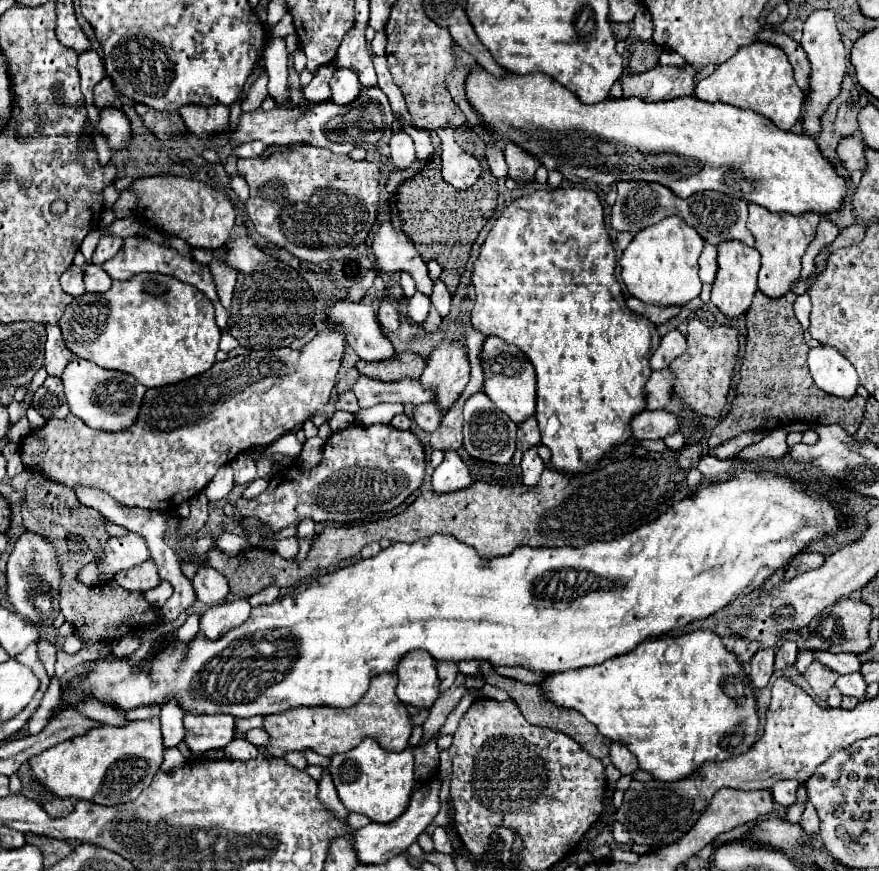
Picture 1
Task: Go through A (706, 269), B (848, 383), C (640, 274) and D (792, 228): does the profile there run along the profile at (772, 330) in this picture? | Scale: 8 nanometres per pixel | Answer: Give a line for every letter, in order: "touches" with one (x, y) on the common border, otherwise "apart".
A: apart
B: touches (817, 385)
C: apart
D: touches (772, 297)

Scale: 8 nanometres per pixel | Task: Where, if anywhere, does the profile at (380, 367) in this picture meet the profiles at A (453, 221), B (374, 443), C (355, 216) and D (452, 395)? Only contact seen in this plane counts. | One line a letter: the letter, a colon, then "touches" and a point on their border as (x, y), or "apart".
A: apart
B: apart
C: apart
D: touches (425, 367)

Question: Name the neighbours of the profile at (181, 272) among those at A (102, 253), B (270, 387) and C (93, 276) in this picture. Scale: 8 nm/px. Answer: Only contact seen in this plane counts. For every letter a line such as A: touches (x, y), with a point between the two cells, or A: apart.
A: touches (115, 254)
B: apart
C: touches (106, 272)

